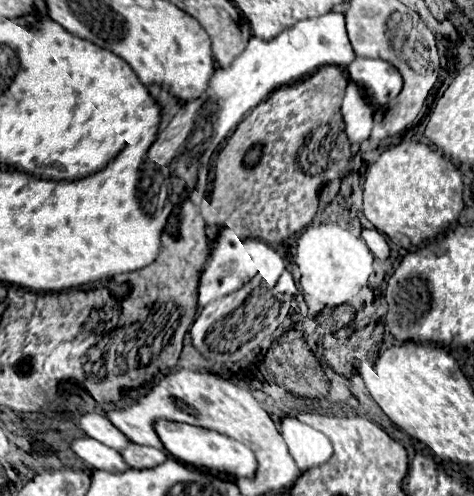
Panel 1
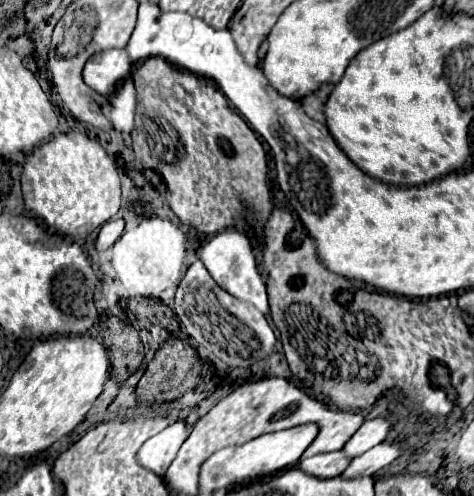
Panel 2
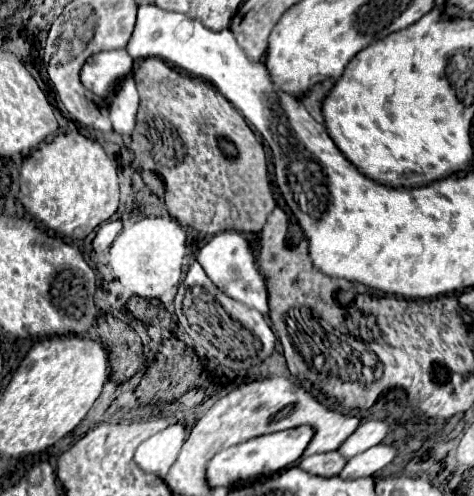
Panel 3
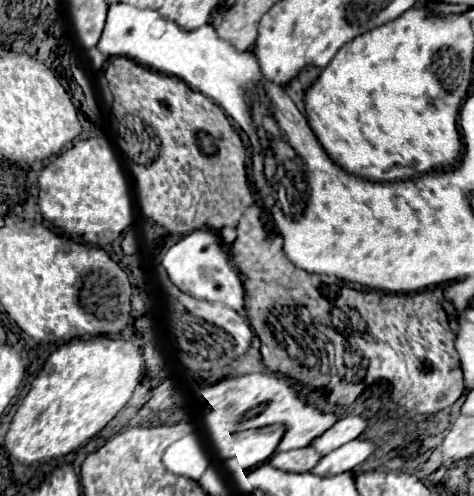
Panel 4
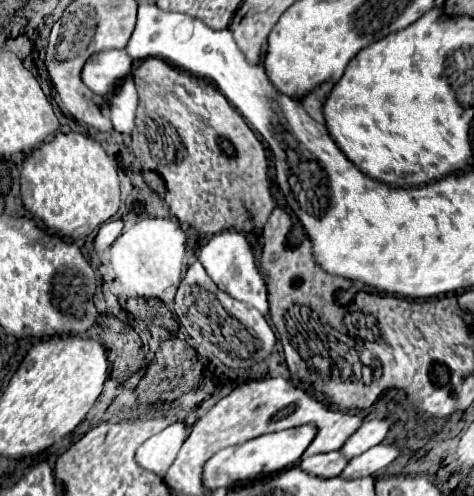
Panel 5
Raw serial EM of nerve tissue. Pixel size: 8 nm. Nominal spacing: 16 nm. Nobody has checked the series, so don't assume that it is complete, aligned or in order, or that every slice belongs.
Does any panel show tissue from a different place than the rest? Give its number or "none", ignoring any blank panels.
none

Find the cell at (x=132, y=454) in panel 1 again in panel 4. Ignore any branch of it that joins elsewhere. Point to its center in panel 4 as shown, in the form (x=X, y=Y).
(x=302, y=460)

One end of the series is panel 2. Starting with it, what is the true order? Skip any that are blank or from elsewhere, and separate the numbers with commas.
2, 5, 3, 1, 4

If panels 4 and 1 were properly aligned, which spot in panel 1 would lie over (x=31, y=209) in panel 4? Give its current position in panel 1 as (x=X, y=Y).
(x=469, y=210)

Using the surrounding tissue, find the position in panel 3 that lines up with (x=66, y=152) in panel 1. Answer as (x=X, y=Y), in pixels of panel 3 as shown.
(x=399, y=159)

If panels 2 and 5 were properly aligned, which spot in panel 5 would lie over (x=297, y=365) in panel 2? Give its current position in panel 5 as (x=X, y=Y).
(x=297, y=365)

